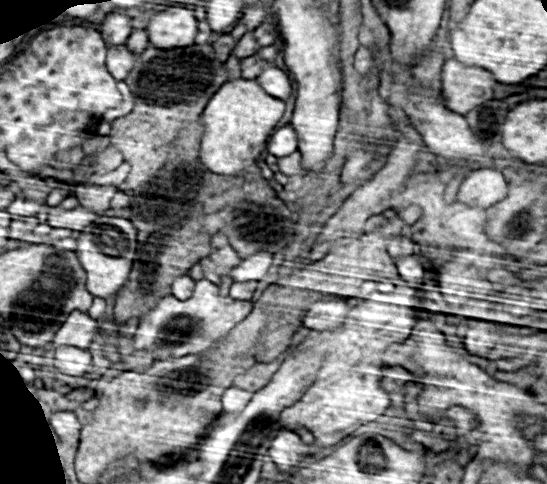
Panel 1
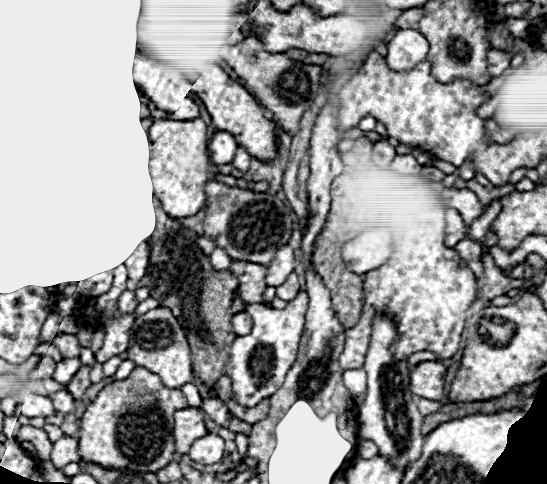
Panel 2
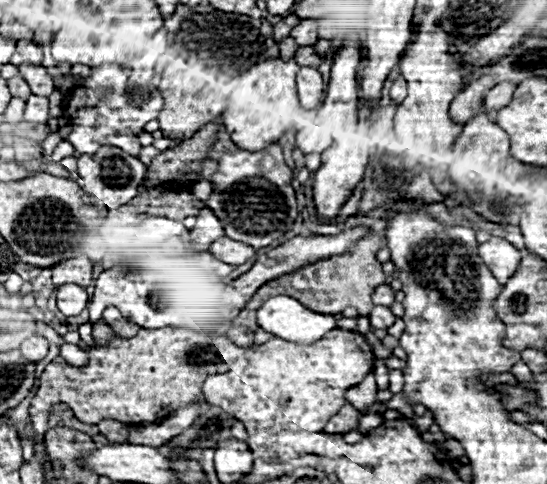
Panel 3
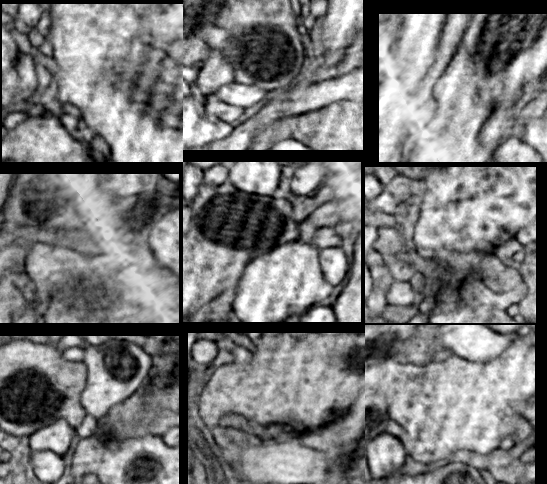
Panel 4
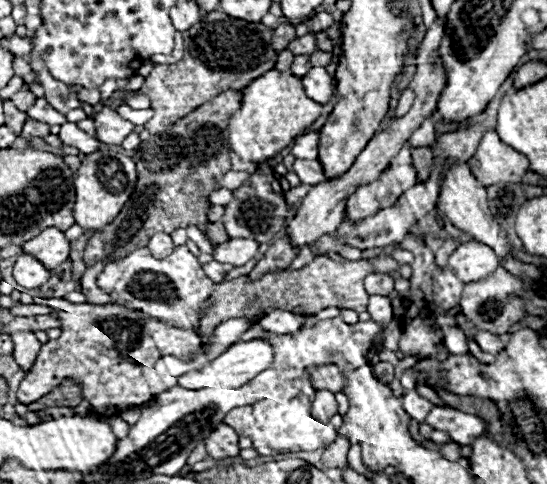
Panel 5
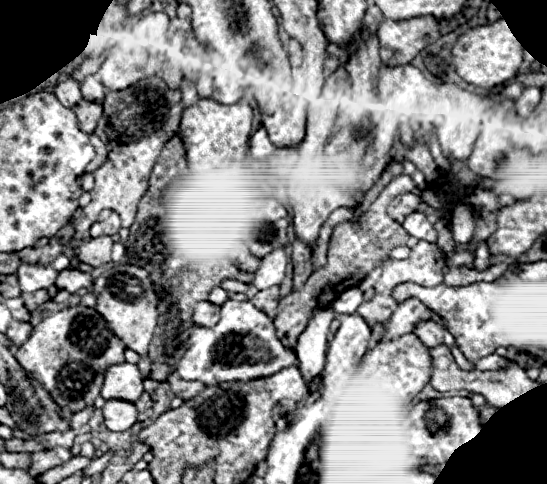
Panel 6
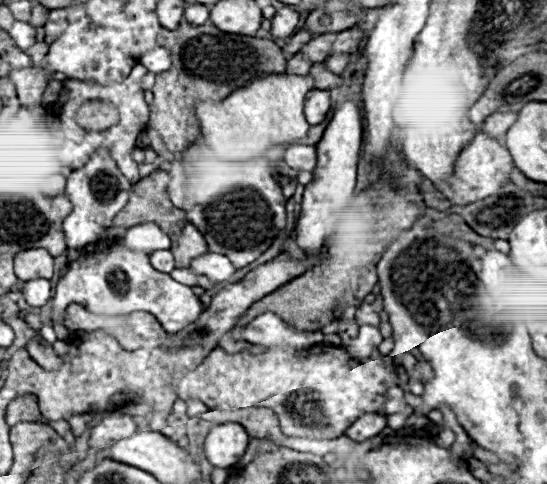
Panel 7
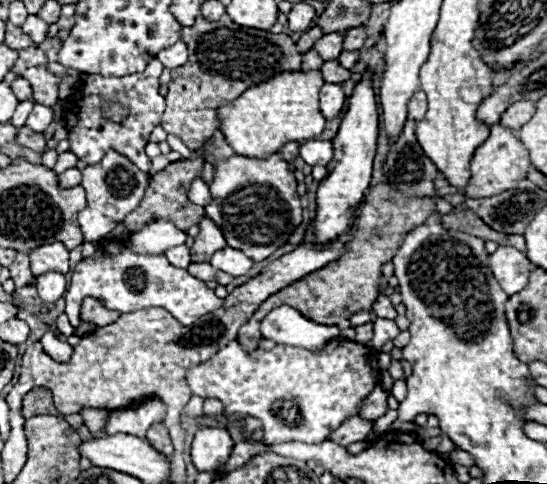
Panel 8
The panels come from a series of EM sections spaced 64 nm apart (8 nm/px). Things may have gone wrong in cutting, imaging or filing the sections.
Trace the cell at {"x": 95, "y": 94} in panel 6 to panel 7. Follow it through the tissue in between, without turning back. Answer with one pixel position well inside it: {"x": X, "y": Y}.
{"x": 196, "y": 14}

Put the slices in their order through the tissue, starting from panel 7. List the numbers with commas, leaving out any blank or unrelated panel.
7, 8, 3, 4, 2, 1, 5, 6

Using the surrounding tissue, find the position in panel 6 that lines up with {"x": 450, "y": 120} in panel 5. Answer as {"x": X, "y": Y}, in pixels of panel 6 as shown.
{"x": 342, "y": 33}

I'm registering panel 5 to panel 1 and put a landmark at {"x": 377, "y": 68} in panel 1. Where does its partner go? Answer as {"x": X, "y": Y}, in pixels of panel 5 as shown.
{"x": 421, "y": 111}

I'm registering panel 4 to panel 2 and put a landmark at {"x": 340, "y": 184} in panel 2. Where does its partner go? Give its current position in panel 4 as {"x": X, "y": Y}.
{"x": 344, "y": 107}

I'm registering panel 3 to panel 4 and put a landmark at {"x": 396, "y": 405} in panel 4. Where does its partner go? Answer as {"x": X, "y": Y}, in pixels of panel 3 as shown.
{"x": 244, "y": 410}

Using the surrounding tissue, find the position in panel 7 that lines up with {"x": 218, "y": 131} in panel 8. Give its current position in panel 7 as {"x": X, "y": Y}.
{"x": 203, "y": 136}

